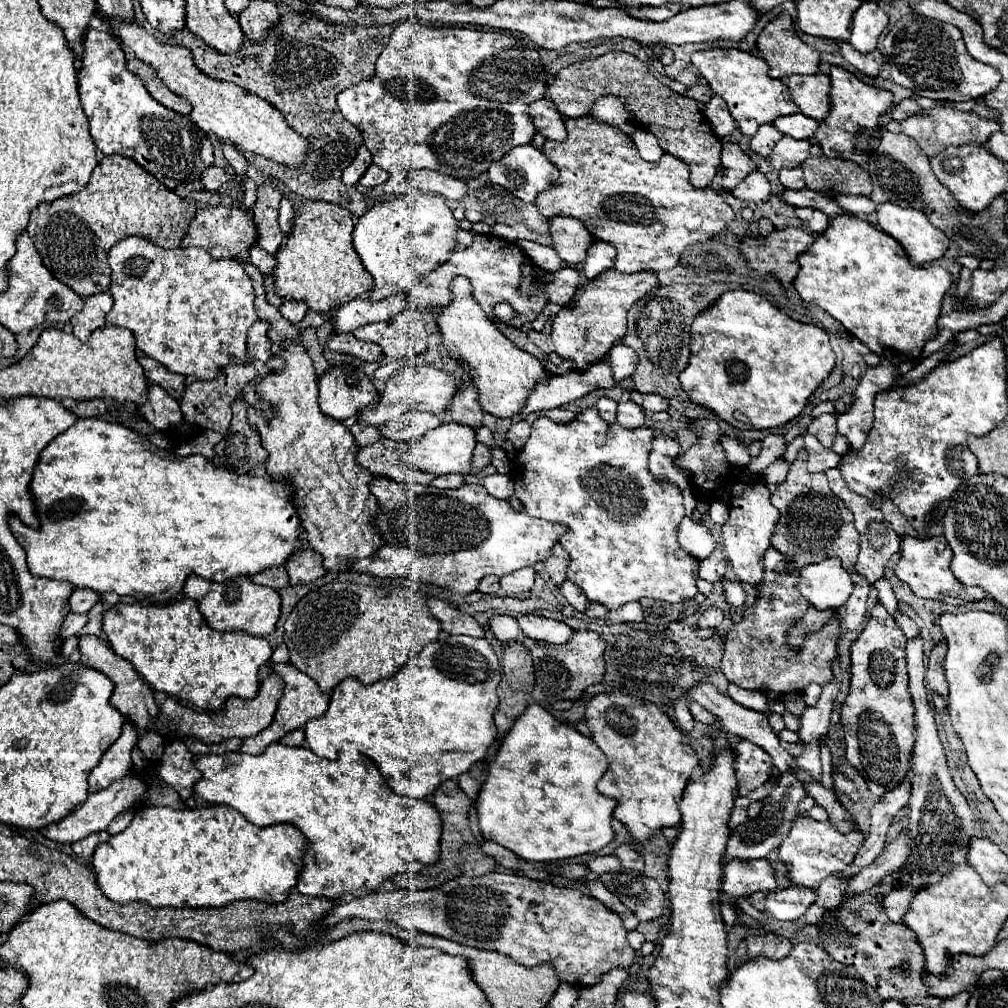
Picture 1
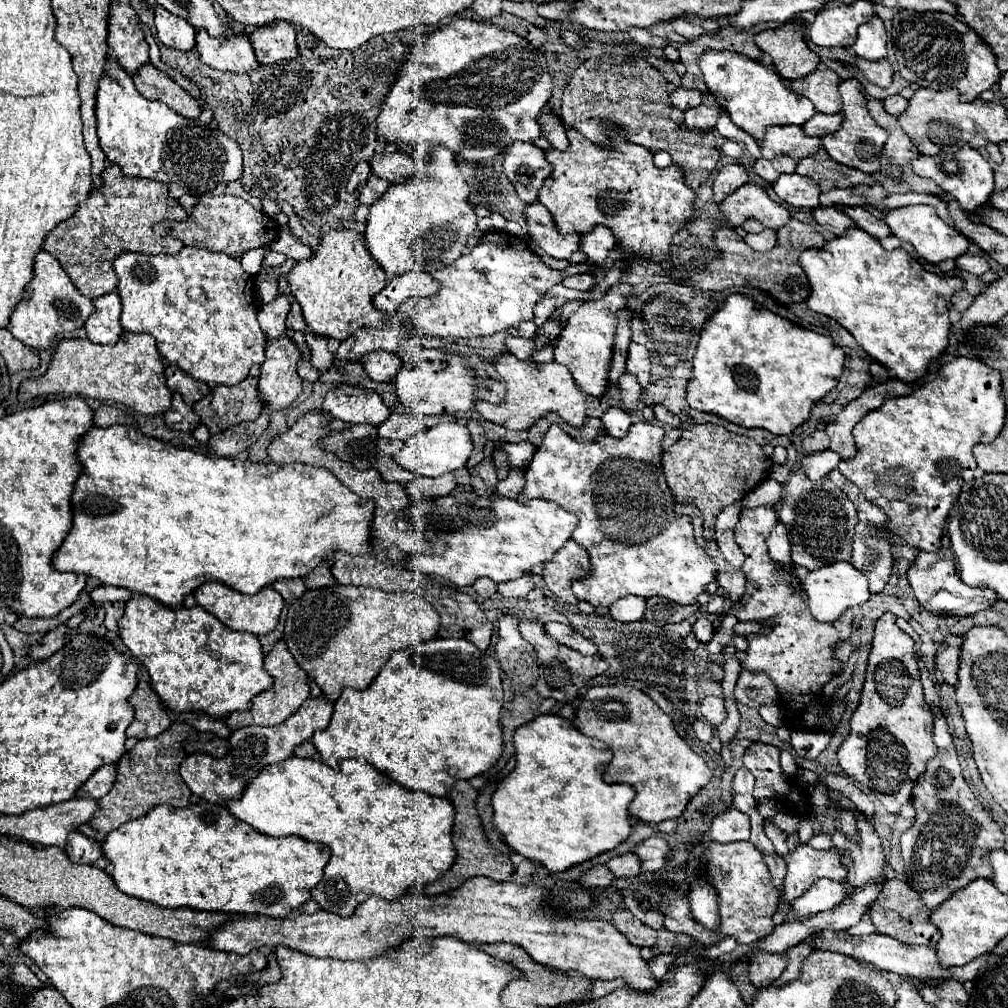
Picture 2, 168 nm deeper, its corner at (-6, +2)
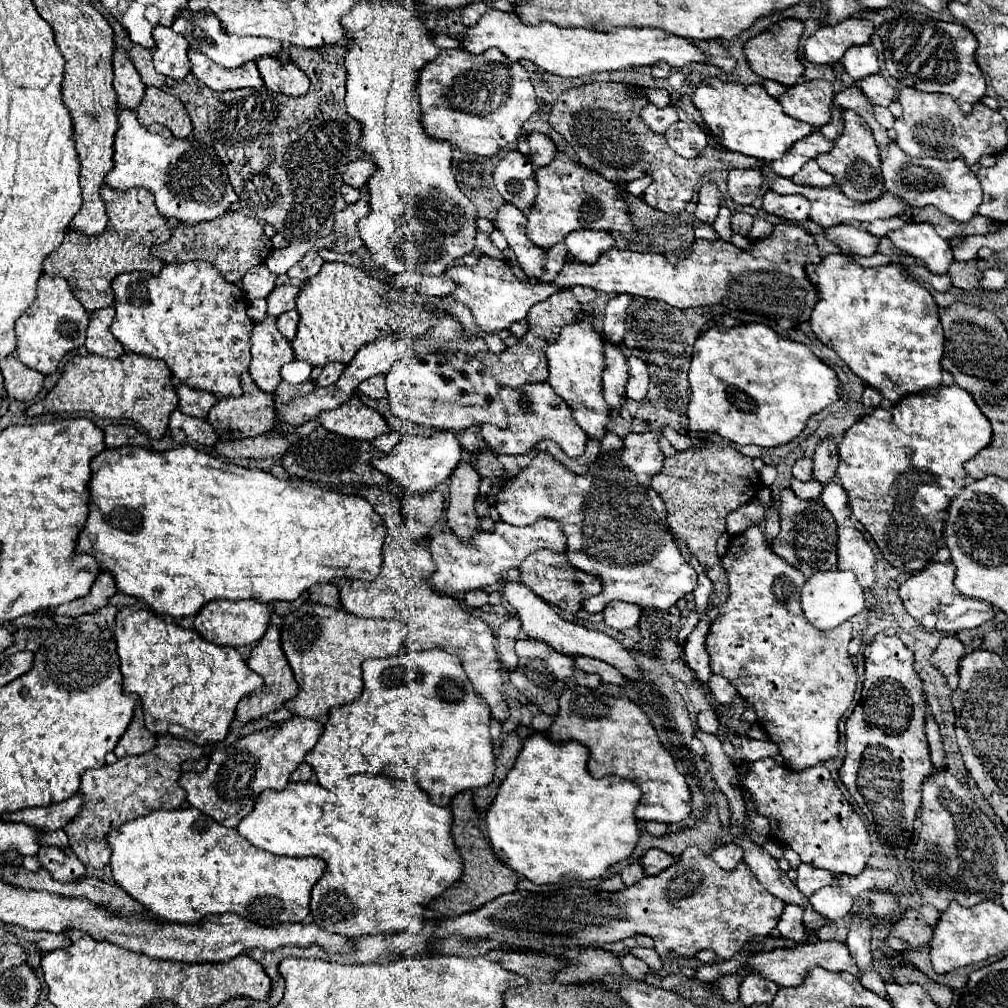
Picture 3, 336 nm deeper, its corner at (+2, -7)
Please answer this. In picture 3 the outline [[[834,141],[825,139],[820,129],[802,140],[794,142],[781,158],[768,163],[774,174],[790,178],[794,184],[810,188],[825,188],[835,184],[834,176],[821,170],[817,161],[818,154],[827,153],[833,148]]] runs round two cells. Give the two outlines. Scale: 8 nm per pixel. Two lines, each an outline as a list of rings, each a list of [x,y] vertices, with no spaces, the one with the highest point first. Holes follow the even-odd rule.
[[[813,129],[813,132],[802,140],[794,142],[781,158],[768,163],[774,174],[790,178],[801,170],[808,160],[816,158],[818,154],[827,153],[833,148],[834,141],[825,139],[820,134],[820,129]]]
[[[814,159],[808,160],[807,164],[791,177],[791,181],[801,186],[819,189],[835,184],[834,176],[821,170]]]

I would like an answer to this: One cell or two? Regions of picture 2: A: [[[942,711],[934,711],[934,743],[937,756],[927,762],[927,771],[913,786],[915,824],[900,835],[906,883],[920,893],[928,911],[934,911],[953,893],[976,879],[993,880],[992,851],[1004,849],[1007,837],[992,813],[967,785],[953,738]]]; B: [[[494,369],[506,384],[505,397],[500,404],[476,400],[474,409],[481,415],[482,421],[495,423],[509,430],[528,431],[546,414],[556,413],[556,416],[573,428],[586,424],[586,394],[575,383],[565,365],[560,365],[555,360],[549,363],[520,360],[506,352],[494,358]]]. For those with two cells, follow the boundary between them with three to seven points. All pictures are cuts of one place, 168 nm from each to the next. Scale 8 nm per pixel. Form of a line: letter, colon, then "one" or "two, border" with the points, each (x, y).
A: one
B: one

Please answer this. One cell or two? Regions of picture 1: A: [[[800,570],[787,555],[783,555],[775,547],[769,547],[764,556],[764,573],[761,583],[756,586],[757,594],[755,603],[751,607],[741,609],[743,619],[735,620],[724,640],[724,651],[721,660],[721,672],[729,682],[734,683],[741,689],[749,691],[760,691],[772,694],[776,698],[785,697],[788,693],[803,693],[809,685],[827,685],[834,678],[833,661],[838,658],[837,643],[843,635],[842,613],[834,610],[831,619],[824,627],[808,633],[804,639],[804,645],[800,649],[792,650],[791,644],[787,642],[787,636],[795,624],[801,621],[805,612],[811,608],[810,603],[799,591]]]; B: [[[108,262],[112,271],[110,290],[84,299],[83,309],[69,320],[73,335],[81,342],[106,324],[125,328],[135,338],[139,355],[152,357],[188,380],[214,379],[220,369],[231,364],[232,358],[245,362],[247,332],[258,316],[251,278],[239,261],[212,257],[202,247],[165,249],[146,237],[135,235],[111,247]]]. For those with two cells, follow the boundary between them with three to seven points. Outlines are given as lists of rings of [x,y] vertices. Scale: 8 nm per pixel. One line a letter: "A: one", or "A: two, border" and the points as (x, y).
A: one
B: two, border (109, 291), (113, 304), (106, 313), (106, 323)

